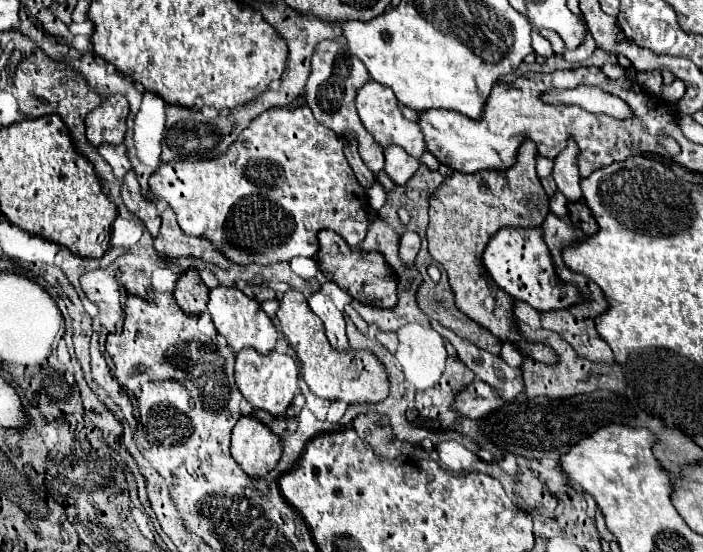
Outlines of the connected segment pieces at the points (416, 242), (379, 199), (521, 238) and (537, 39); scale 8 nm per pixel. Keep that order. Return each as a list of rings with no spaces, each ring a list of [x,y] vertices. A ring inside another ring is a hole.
[[[406,232],[406,234],[400,238],[400,250],[398,250],[400,260],[402,260],[406,266],[410,266],[410,264],[414,262],[414,258],[416,258],[418,250],[420,250],[420,236],[418,236],[416,232]]]
[[[376,181],[372,185],[372,194],[367,194],[368,202],[376,211],[380,210],[386,201],[386,193],[383,186]]]
[[[506,226],[500,228],[498,234],[490,238],[482,252],[482,264],[490,278],[512,298],[518,298],[522,302],[528,302],[538,312],[550,312],[558,308],[572,306],[580,300],[580,294],[558,280],[554,274],[550,252],[542,240],[540,228],[514,228]]]
[[[532,28],[532,48],[534,48],[534,52],[536,52],[538,56],[544,56],[544,58],[554,56],[552,44],[550,44],[546,38],[542,38],[542,36],[538,34],[538,30],[534,30],[534,28]]]

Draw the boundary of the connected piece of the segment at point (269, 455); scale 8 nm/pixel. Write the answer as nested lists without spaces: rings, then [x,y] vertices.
[[[242,416],[232,430],[232,458],[248,476],[266,476],[278,466],[282,444],[254,416]]]

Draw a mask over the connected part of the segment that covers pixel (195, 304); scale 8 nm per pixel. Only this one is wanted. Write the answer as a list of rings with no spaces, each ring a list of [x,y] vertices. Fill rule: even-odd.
[[[188,270],[178,278],[174,298],[182,308],[182,312],[188,316],[198,316],[204,312],[208,304],[208,288],[202,284],[196,270]]]

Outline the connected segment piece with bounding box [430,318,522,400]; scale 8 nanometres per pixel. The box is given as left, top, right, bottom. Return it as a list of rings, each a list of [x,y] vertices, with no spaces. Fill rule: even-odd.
[[[430,318],[430,324],[432,324],[432,328],[434,328],[444,340],[448,340],[448,342],[456,348],[460,360],[462,360],[480,380],[484,380],[484,382],[490,384],[490,386],[500,386],[500,388],[506,392],[506,396],[508,396],[510,400],[514,400],[514,398],[522,392],[522,378],[520,378],[520,370],[518,370],[518,368],[510,368],[500,356],[490,354],[490,352],[486,352],[486,350],[474,346],[474,344],[472,344],[470,340],[466,340],[466,338],[456,336],[450,328],[442,326],[440,322],[436,322],[436,320],[432,320],[432,318]]]

